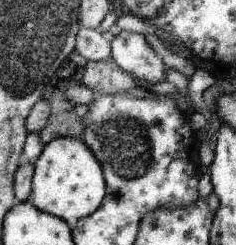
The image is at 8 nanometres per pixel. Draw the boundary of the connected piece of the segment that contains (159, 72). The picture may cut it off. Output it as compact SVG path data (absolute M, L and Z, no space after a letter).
M123 30L110 38L112 55L122 70L147 85L165 81L168 71L143 34Z

